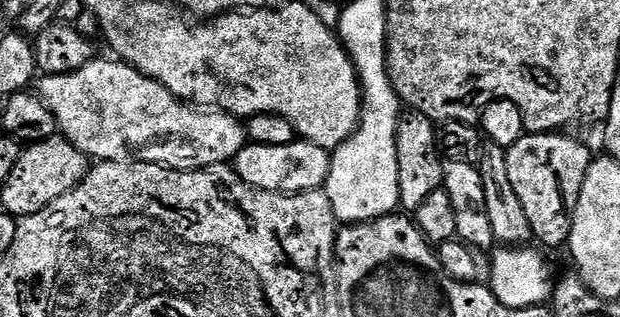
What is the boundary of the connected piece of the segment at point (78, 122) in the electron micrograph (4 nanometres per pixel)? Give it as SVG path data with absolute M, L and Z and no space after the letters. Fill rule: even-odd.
M94 58L87 66L67 74L42 75L36 81L35 91L57 120L60 135L71 141L85 156L94 161L127 160L142 164L158 164L191 172L195 168L212 168L214 164L236 161L239 150L247 143L245 124L228 112L202 110L178 100L159 82L147 78L117 58Z

